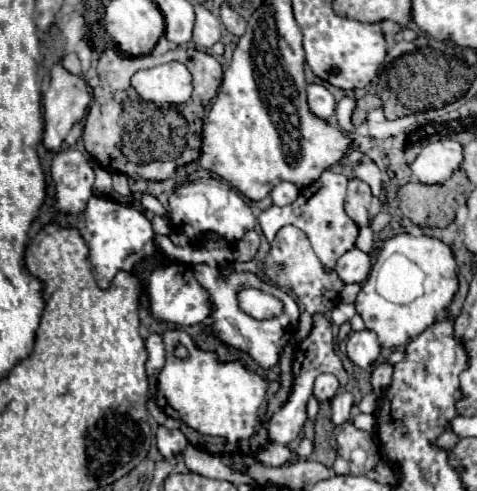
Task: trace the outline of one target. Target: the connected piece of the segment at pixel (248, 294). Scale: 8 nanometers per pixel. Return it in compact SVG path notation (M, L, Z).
M255 288L241 290L239 304L249 316L253 316L257 320L265 320L265 318L273 318L273 316L281 314L281 302L275 296L255 290Z

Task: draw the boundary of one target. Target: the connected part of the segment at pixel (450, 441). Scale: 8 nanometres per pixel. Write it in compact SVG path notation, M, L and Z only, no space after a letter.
M447 430L447 432L443 432L443 434L441 434L441 436L439 436L435 442L437 442L437 444L435 444L437 448L451 450L451 448L455 446L455 442L459 442L459 438L457 438L457 436L455 436L451 430Z

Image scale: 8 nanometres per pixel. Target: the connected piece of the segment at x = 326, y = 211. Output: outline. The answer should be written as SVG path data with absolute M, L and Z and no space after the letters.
M327 170L327 172L321 174L321 178L315 184L303 188L299 198L293 204L271 206L269 210L261 212L259 224L261 224L263 234L267 236L267 240L271 242L279 228L283 228L287 224L293 224L307 234L315 254L325 264L325 268L327 270L335 268L335 262L339 260L339 256L343 256L347 250L351 250L355 246L355 240L357 240L357 234L359 234L357 224L343 210L343 200L345 200L345 194L347 194L347 182L349 180L343 174Z

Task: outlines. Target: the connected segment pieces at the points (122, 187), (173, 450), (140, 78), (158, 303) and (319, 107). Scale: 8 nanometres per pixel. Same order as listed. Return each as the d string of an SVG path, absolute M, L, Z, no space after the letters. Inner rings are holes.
M115 172L113 174L113 188L118 194L123 194L123 196L129 196L131 190L129 190L129 182L127 176Z
M159 426L157 430L157 448L163 454L163 458L171 460L173 456L181 454L187 446L187 438L181 430L169 430L165 426Z
M181 62L139 70L131 78L137 96L153 104L185 104L191 98L191 72Z
M173 262L169 266L153 270L153 274L149 278L149 296L151 296L151 312L153 312L153 316L157 320L173 322L177 326L199 324L205 318L209 318L211 312L213 312L213 304L209 300L207 290L197 280L193 280L191 266L187 266L187 264Z
M307 84L307 98L309 98L309 108L315 116L329 120L335 114L337 102L323 84Z

